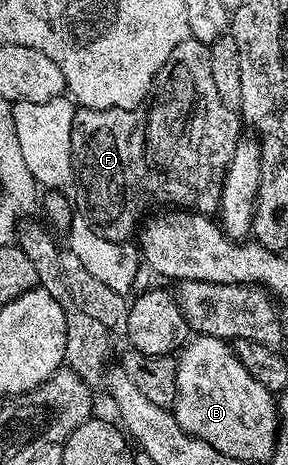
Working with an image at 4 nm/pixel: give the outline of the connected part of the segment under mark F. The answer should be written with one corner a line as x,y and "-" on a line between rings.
193,37
185,39
184,41
180,41
176,45
176,49
172,49
172,53
168,53
168,61
164,61
164,65
161,69
156,73
156,77
154,78
154,86
144,104
144,109
135,109
133,111
125,111
124,109
92,109
91,107
78,107
75,110
74,116
72,117
72,153
70,154
70,166
72,168
72,179
76,184
78,182
78,199
82,202
82,209
80,209
80,215
87,220
95,228
95,230
99,231
101,235
104,236
108,241
116,241
117,243
125,243
127,240
131,238
130,234
135,234
136,228
143,222
146,210
149,209
153,203
170,203
171,208
174,209
185,209
188,211
193,211
200,215
209,215
213,216
215,212
219,210
222,206
222,182
224,181
224,177
226,176
226,170
228,169
228,165
232,161
232,153
236,145
238,144
240,138
240,132
238,132
238,127
240,128
240,115
238,111
233,111
232,109
228,109
228,105
224,105
224,101
220,101
220,96
216,93
216,84
212,81
212,57
210,56
210,48
207,44
202,43
199,39
195,39

